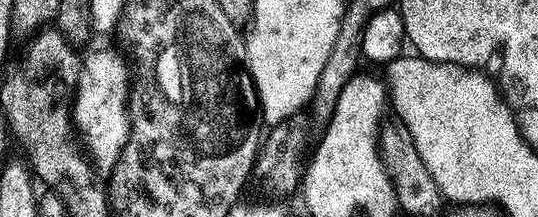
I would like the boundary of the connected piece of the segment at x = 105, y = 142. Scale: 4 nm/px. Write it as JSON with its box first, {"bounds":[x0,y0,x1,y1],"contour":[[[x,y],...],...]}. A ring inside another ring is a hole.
{"bounds":[74,51,132,176],"contour":[[[92,51],[88,56],[83,56],[74,100],[74,127],[86,144],[87,154],[95,170],[101,176],[111,176],[112,170],[120,162],[120,154],[128,144],[128,137],[132,134],[128,63],[118,52]]]}

